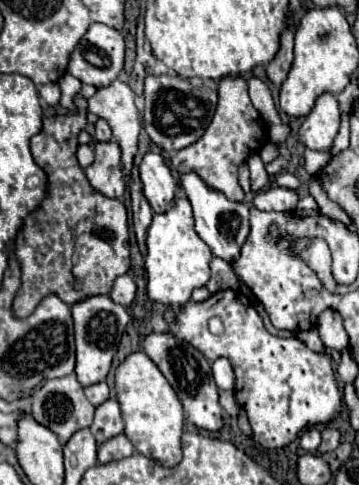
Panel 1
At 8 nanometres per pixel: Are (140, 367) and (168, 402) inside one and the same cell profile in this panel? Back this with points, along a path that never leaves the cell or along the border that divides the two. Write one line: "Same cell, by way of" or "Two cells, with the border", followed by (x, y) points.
Same cell, by way of (146, 381), (146, 396), (164, 404)

